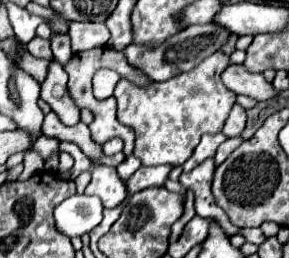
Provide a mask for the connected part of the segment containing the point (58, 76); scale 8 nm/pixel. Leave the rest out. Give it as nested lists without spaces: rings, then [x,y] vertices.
[[[57,60],[49,62],[47,76],[41,84],[41,98],[59,114],[65,126],[75,126],[79,122],[79,108],[67,94],[67,72]]]

